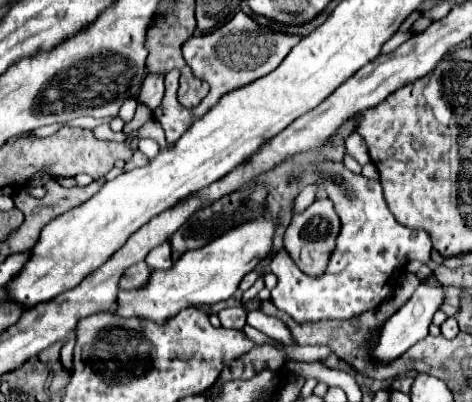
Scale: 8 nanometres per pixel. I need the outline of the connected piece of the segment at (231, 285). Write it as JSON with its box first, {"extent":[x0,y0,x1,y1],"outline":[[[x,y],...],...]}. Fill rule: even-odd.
{"extent":[114,213,274,325],"outline":[[[270,213],[266,217],[258,217],[240,227],[234,227],[232,231],[228,231],[228,235],[220,235],[202,249],[186,251],[180,259],[172,263],[170,269],[154,269],[144,287],[132,291],[120,289],[114,311],[122,319],[138,317],[164,325],[186,307],[214,305],[226,301],[236,293],[242,277],[272,251],[272,237],[274,219]]]}

